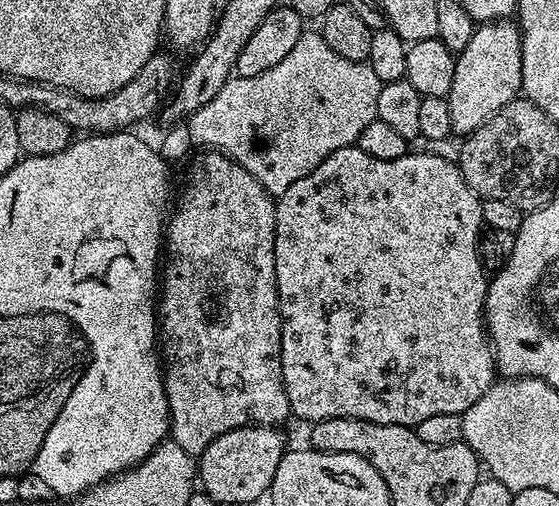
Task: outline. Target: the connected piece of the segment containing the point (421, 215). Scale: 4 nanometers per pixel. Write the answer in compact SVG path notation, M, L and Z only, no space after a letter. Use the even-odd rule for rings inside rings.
M359 145L338 148L338 152L326 156L326 160L322 160L322 164L318 164L318 168L314 168L314 172L310 172L310 176L302 176L302 180L297 180L295 184L290 184L290 188L286 188L286 192L279 195L276 202L274 260L276 261L276 291L280 297L280 331L282 332L280 359L282 360L284 387L288 397L288 409L295 417L297 414L305 424L330 420L331 418L357 418L358 420L370 420L374 424L398 424L399 426L411 426L414 428L422 420L427 420L429 416L464 414L466 408L470 408L470 404L474 404L474 400L481 398L493 386L498 371L496 369L494 351L490 345L490 339L484 324L484 297L488 291L489 279L486 277L484 265L480 263L478 248L476 247L480 243L480 235L484 226L480 203L481 199L477 198L474 191L466 184L459 165L453 159L451 162L450 159L443 158L440 154L415 154L415 152L409 152L403 154L398 160L378 160L374 156L362 152Z

